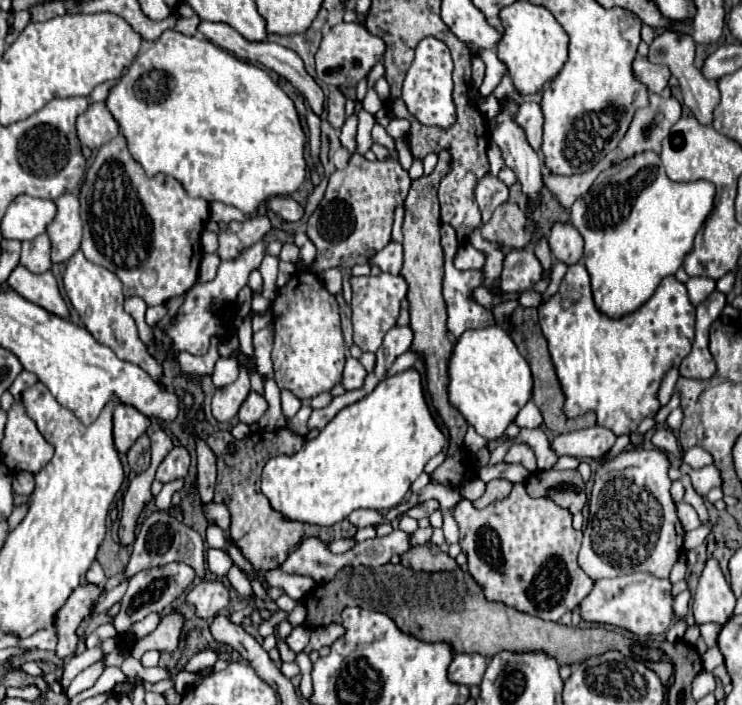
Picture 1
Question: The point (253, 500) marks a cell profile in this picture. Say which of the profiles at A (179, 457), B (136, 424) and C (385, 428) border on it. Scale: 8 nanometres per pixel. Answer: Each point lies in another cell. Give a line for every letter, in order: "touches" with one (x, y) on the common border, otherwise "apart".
A: apart
B: apart
C: touches (279, 511)

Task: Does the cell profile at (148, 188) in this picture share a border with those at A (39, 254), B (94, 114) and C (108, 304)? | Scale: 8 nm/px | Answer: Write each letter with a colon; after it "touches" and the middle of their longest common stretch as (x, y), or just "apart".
A: apart
B: touches (107, 141)
C: touches (106, 269)

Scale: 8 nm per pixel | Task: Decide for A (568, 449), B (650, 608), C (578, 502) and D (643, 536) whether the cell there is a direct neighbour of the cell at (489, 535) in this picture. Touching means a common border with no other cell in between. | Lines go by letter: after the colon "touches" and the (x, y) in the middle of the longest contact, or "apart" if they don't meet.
A: apart
B: touches (586, 594)
C: touches (546, 497)
D: touches (577, 558)

